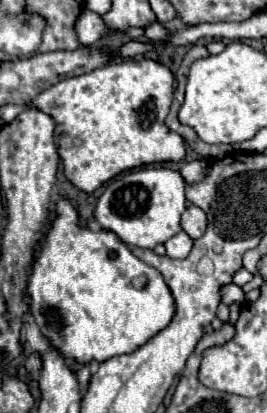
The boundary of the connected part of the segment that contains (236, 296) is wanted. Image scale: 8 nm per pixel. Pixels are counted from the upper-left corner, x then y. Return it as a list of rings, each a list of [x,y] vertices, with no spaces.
[[[229,284],[223,288],[223,302],[225,304],[245,304],[245,292],[237,284]]]

